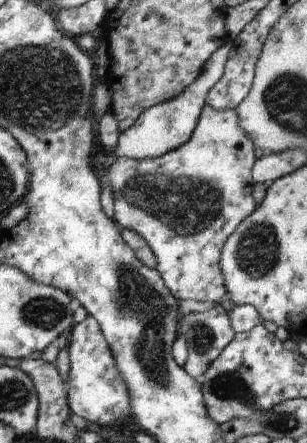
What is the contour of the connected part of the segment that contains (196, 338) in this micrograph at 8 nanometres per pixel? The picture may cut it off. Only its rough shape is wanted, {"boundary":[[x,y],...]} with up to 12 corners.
{"boundary":[[228,308],[181,314],[183,370],[203,376],[234,339]]}

